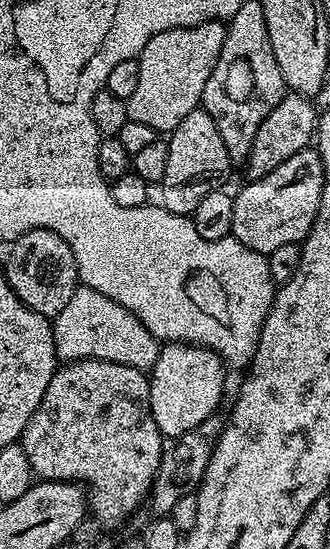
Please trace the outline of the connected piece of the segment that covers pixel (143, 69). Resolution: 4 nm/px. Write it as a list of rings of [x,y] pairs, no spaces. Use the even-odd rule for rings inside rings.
[[[200,22],[197,26],[173,24],[159,30],[138,55],[138,88],[136,98],[144,101],[164,118],[183,120],[201,105],[203,90],[214,78],[220,65],[220,53],[226,37],[226,26],[220,22]]]

